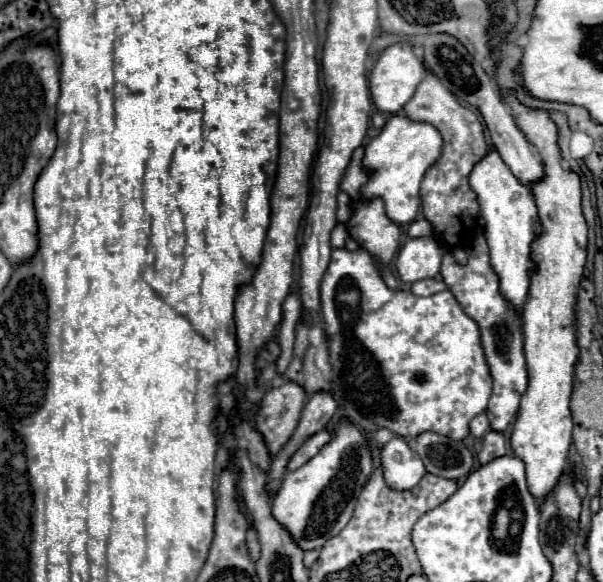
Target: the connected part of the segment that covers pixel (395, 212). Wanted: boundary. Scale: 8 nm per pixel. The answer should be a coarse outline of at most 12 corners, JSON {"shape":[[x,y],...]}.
{"shape":[[392,115],[364,149],[360,201],[412,223],[440,157],[432,125]]}

